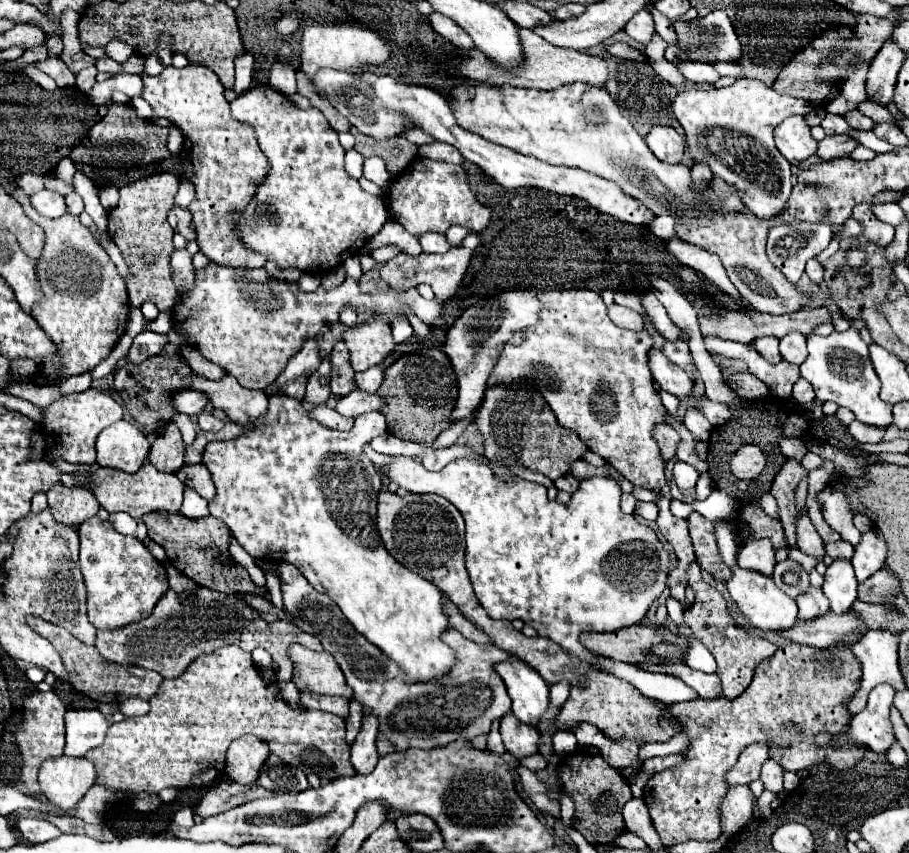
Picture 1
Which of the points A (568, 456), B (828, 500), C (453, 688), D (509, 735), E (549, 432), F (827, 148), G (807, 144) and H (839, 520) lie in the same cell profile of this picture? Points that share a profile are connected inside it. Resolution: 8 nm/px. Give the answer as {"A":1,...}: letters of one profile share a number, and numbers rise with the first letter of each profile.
{"A":1,"B":2,"C":3,"D":4,"E":1,"F":5,"G":6,"H":2}

